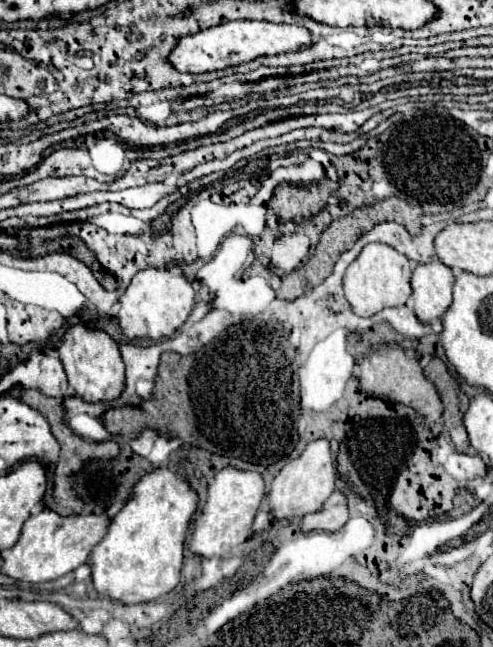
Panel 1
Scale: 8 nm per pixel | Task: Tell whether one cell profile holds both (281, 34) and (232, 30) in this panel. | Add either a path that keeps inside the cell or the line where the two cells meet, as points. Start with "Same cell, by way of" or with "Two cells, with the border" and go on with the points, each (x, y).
Same cell, by way of (256, 30)

